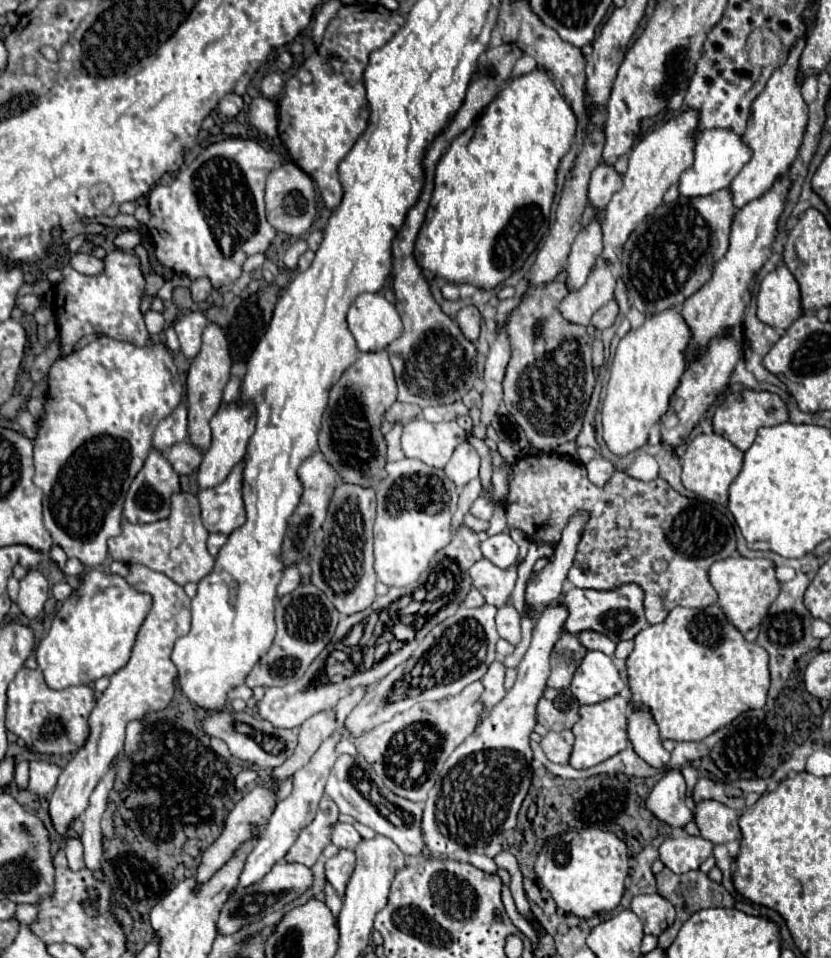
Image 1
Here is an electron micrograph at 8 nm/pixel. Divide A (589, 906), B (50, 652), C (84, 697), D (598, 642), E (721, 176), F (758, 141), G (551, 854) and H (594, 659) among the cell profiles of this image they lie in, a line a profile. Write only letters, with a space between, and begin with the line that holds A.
A G
B
C
D
E
F
H

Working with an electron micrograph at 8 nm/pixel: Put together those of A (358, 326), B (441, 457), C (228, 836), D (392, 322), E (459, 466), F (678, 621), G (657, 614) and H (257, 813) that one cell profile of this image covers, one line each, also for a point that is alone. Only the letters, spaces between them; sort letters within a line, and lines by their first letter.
A D
B
C H
E
F
G

